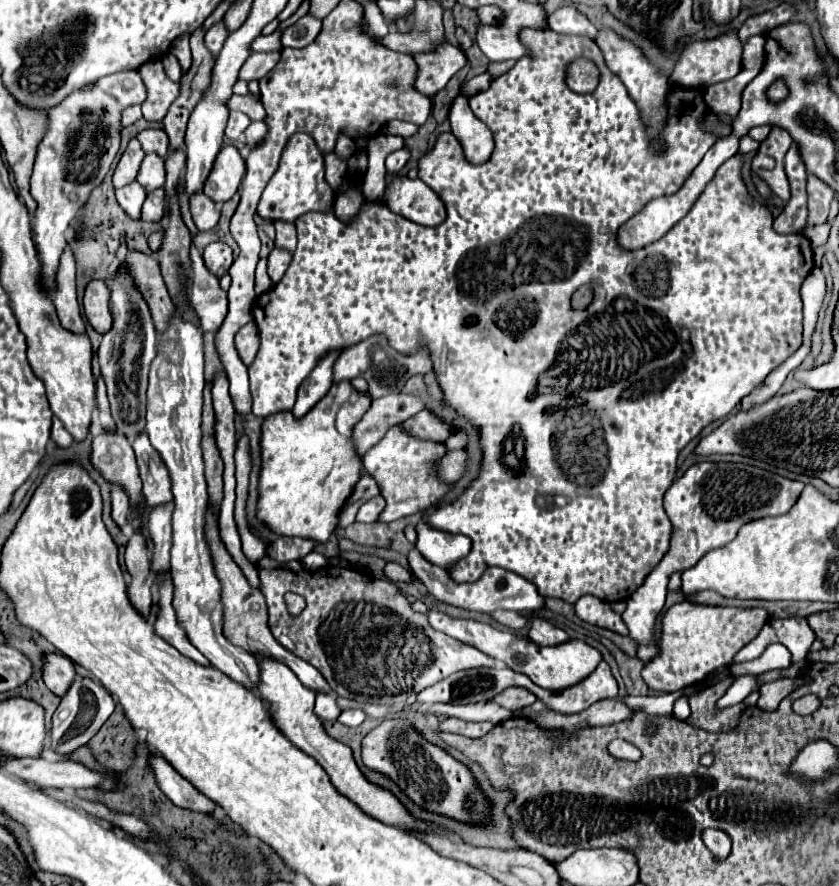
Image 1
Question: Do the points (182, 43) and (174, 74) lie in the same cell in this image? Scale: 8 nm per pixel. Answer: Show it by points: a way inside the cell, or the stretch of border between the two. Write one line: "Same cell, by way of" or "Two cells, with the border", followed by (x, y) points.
Two cells, with the border (168, 53), (173, 54), (179, 60), (180, 66), (182, 68), (182, 75)

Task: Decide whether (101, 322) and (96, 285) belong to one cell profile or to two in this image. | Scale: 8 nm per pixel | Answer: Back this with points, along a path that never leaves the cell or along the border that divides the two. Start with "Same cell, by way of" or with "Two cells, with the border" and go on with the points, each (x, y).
Same cell, by way of (102, 304)

